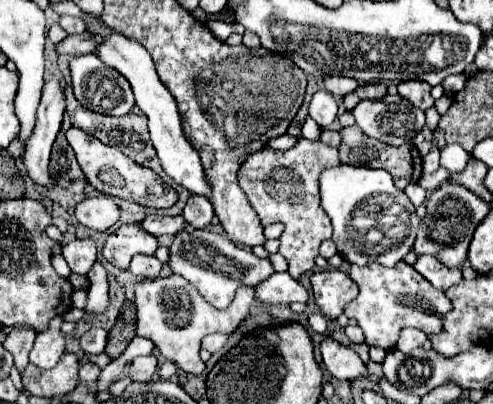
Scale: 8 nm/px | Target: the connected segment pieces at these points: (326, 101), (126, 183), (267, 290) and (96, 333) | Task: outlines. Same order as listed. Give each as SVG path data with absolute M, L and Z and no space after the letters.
M320 90L320 92L316 92L312 96L312 100L310 100L310 116L316 122L320 122L322 126L328 126L330 122L334 122L336 112L338 112L336 100L326 90Z
M70 128L66 132L66 140L72 146L72 150L76 152L78 164L80 164L88 184L92 184L102 194L116 196L116 198L122 198L128 202L136 202L136 204L146 206L146 208L170 208L172 204L176 204L178 194L172 186L162 182L162 178L156 172L132 162L120 150L102 144L100 140L92 138L90 134L84 134L80 128Z
M284 272L284 274L272 274L272 278L256 286L256 298L260 302L270 304L292 304L292 302L306 304L308 292L298 280L294 280L288 272Z
M90 328L80 338L80 348L88 354L100 354L104 352L108 342L108 332L104 328Z

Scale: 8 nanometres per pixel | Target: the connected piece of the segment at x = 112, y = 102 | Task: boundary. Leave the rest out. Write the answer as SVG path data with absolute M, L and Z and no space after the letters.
M86 54L86 56L78 56L72 66L72 84L74 84L74 96L82 106L88 106L88 110L96 110L98 114L108 114L108 116L124 116L132 110L134 106L134 96L132 96L132 88L128 84L128 80L120 74L116 74L116 70L104 66L96 54Z

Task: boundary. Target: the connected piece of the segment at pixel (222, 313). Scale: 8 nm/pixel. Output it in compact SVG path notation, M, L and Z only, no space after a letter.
M170 274L166 278L156 280L140 280L136 284L136 296L134 296L134 304L138 310L136 334L152 340L156 350L184 372L200 374L204 370L204 362L198 356L202 338L214 332L230 334L232 330L236 330L238 324L248 316L252 300L254 290L250 286L240 286L236 290L232 304L226 310L218 310L214 306L208 306L208 302L204 302L204 298L200 296L200 292L180 274Z

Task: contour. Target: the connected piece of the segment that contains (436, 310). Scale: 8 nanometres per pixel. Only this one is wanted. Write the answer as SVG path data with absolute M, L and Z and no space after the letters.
M398 262L394 268L376 264L362 268L352 266L350 278L358 284L360 294L344 308L344 314L358 322L370 346L380 346L384 350L394 348L398 332L404 326L418 328L424 334L436 334L442 330L442 316L446 316L452 308L444 292L432 290L432 286L428 286L428 282L424 282L424 278L420 278L420 274L416 274L416 270L406 262Z

